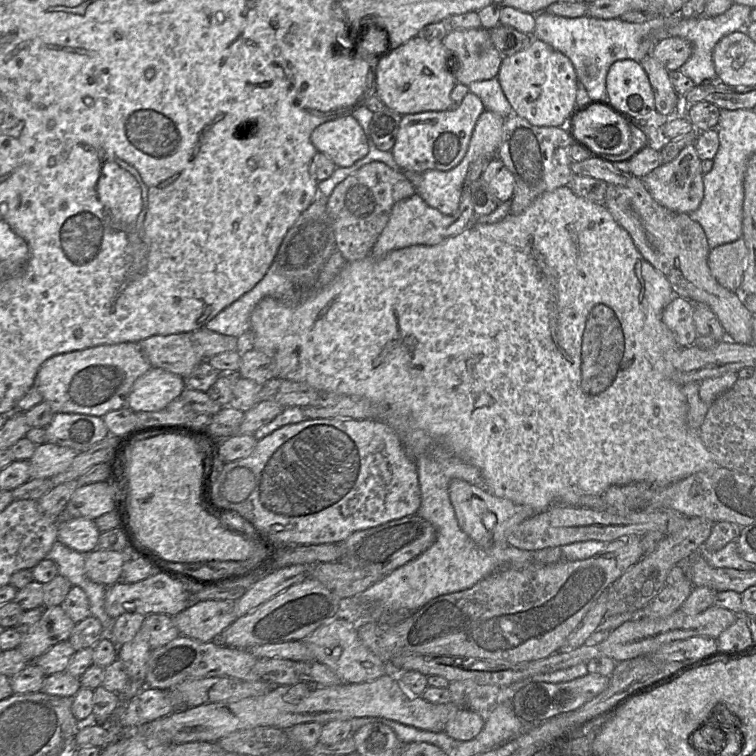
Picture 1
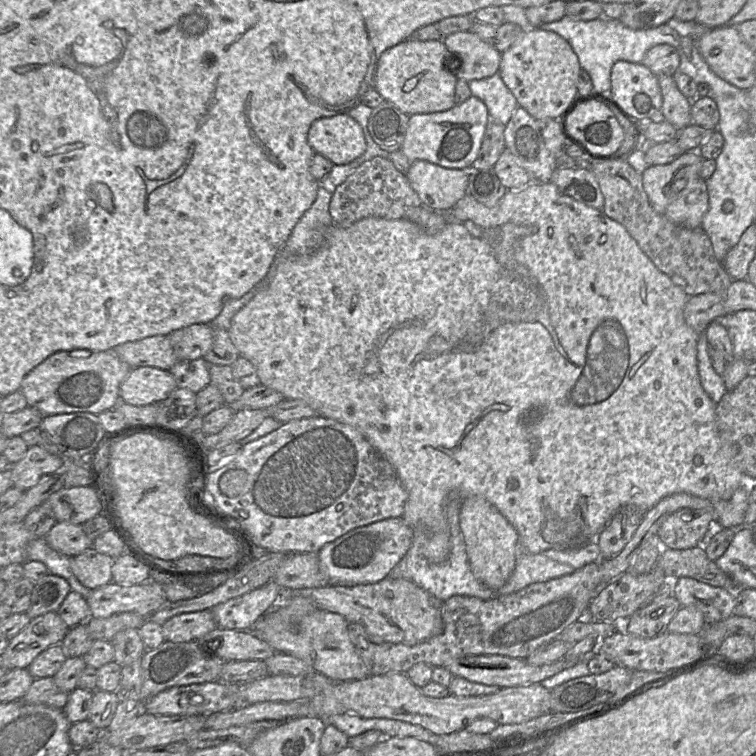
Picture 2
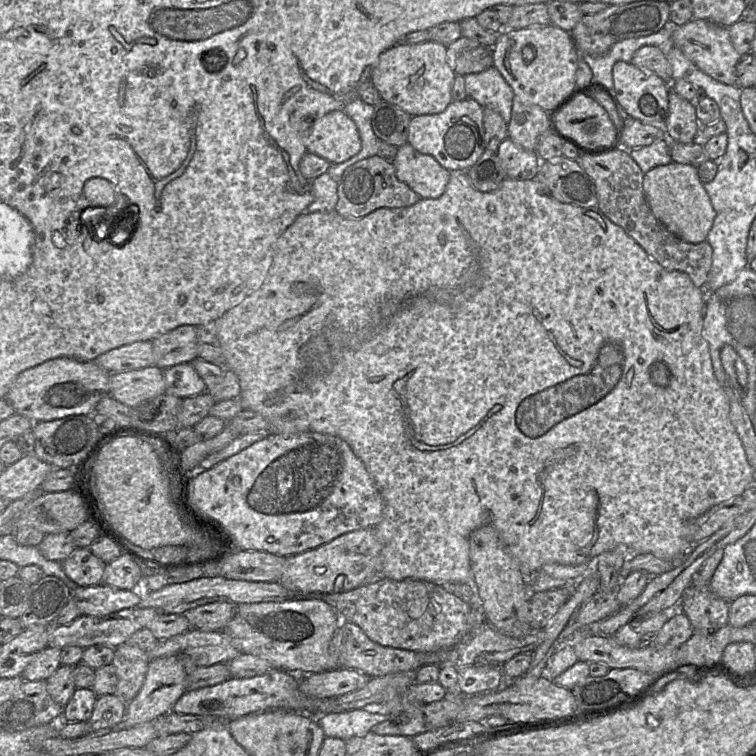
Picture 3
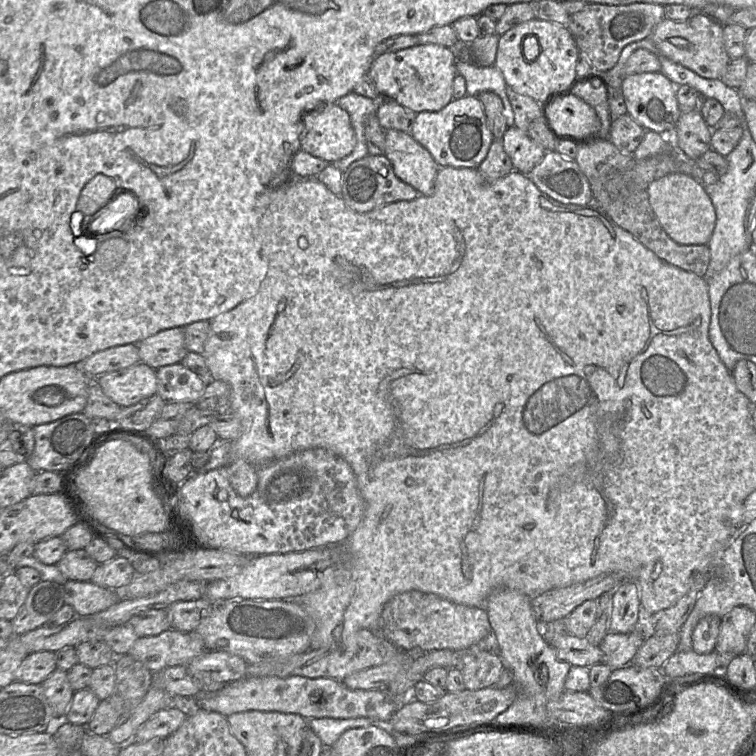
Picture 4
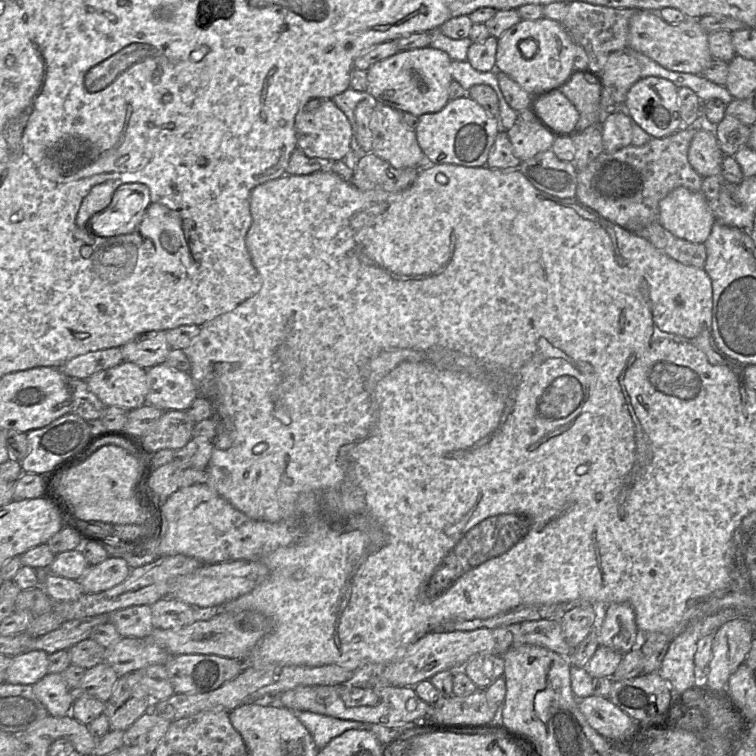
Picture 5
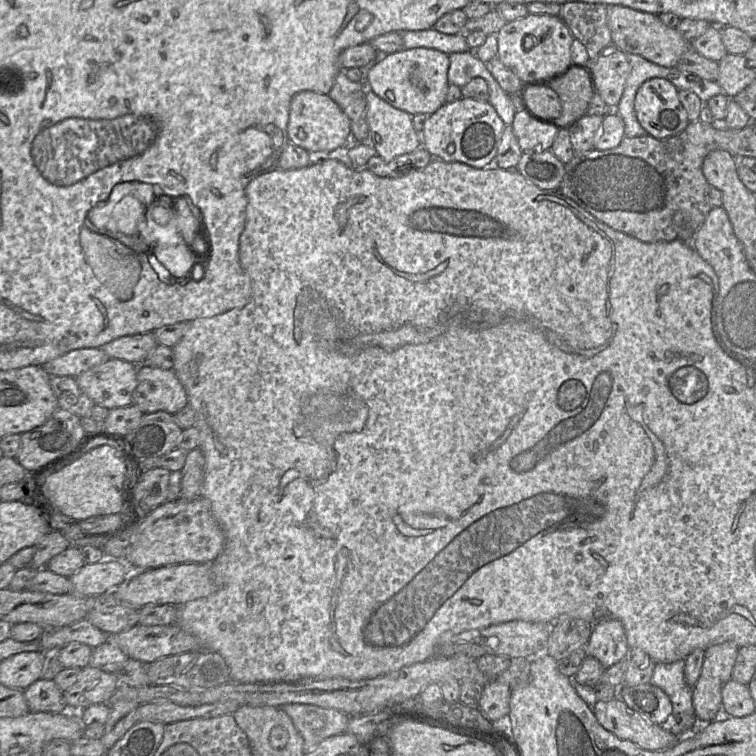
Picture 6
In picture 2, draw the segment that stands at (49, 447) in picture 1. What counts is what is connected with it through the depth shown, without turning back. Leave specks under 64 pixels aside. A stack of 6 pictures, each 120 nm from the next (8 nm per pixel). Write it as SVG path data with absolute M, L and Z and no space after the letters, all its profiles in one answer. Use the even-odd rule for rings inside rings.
M35 445L28 448L24 458L7 469L12 471L14 487L27 491L36 486L43 476L61 472L65 467L63 458Z

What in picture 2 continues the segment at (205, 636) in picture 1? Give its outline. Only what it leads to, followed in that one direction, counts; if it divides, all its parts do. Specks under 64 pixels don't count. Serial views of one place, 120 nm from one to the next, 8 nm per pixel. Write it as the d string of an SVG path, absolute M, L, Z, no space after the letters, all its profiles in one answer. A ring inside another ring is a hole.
M211 609L175 615L162 625L166 641L198 641L218 627Z

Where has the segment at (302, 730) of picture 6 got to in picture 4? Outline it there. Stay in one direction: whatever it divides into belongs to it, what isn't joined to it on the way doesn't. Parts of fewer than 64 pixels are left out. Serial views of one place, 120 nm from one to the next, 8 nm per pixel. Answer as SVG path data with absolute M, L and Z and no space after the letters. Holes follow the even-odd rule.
M368 717L348 719L316 718L307 720L309 726L320 738L324 747L332 747L339 737L348 729L364 728L373 724L379 724Z

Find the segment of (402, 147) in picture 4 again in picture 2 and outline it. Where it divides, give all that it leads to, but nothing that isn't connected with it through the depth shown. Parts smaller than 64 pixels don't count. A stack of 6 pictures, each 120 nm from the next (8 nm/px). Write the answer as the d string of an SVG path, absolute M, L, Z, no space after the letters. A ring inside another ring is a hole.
M415 160L405 176L422 205L435 211L449 211L467 193L468 170Z

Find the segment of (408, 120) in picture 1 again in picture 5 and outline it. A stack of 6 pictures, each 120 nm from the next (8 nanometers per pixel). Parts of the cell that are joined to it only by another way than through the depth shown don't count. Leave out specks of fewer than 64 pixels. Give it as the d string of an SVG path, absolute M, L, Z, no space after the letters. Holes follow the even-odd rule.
M467 94L447 102L442 110L418 117L415 128L418 145L428 164L450 163L467 167L485 166L490 149L500 131L499 119L486 112Z

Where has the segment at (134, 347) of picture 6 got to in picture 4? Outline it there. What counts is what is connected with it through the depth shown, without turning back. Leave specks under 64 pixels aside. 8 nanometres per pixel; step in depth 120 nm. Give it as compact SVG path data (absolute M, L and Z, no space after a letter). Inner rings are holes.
M184 327L165 329L141 342L129 344L137 345L140 362L153 369L180 363L188 352Z

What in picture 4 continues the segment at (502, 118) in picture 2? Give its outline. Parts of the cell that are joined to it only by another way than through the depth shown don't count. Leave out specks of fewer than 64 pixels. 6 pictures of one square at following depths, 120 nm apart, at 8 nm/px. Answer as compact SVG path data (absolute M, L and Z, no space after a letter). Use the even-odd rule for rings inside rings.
M467 53L467 58L457 59L457 61L456 61L456 71L457 71L457 74L461 75L465 79L466 95L477 97L480 93L485 92L485 91L490 91L490 92L493 92L493 93L497 94L500 97L500 99L503 103L503 115L506 119L507 126L508 127L514 126L514 112L513 112L512 106L510 104L510 101L508 99L507 85L506 85L505 79L504 79L503 73L501 72L501 70L499 68L497 68L494 65L488 66L488 67L479 66L479 65L473 63L468 58L468 53Z

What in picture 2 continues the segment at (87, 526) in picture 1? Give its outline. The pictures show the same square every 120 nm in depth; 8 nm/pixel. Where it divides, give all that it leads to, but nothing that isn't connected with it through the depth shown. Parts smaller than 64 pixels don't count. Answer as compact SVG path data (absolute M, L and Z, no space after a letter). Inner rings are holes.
M57 522L45 536L48 545L68 557L75 557L92 547L91 540L79 524Z

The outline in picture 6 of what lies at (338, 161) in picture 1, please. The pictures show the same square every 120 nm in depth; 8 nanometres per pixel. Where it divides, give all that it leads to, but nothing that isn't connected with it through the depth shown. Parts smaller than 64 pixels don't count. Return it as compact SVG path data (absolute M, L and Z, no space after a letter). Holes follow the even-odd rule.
M314 91L296 93L290 102L287 125L289 142L308 152L329 152L352 143L350 120L328 94Z

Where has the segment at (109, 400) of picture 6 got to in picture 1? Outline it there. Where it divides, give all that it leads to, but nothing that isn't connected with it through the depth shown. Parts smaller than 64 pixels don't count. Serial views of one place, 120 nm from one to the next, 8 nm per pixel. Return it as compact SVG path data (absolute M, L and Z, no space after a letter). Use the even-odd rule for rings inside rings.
M151 367L132 386L127 407L133 412L154 412L165 408L185 390L184 378L162 368Z

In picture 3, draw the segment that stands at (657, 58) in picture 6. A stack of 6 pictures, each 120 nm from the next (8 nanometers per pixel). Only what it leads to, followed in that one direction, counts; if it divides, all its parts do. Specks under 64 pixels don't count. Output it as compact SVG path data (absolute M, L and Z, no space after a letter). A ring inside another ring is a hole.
M693 18L684 25L675 26L672 39L675 46L701 71L721 83L736 85L736 65L742 56L731 42L728 27Z

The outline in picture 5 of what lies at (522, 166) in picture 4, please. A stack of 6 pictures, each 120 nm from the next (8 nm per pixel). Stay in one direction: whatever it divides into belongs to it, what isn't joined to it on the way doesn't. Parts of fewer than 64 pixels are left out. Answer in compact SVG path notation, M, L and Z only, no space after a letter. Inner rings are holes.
M516 121L507 130L514 155L521 161L532 158L540 152L551 149L555 136L535 121Z

